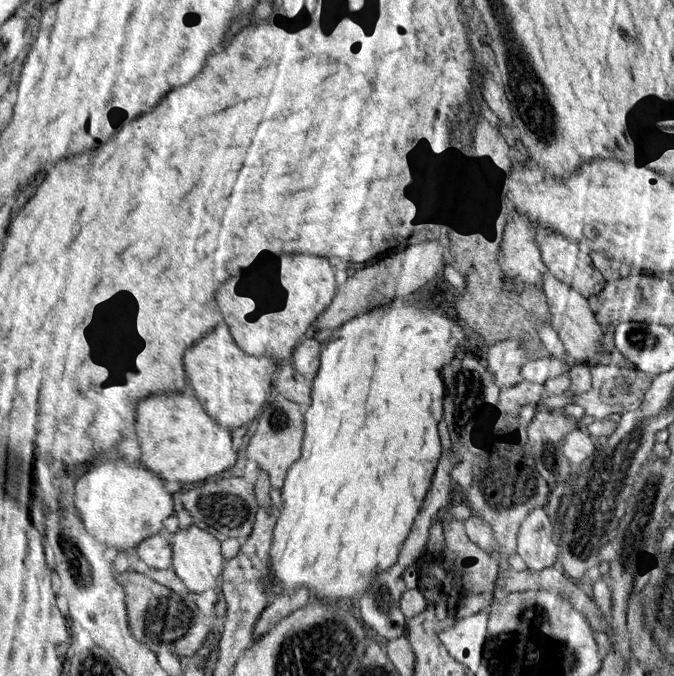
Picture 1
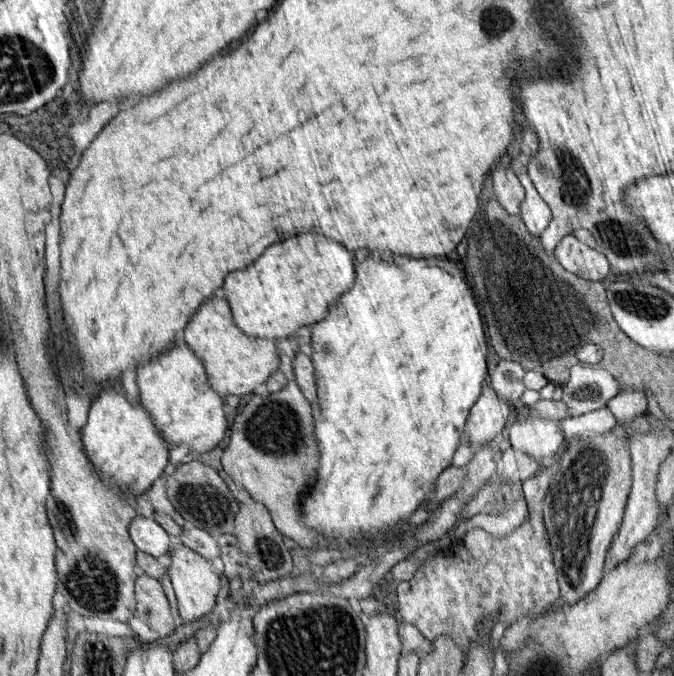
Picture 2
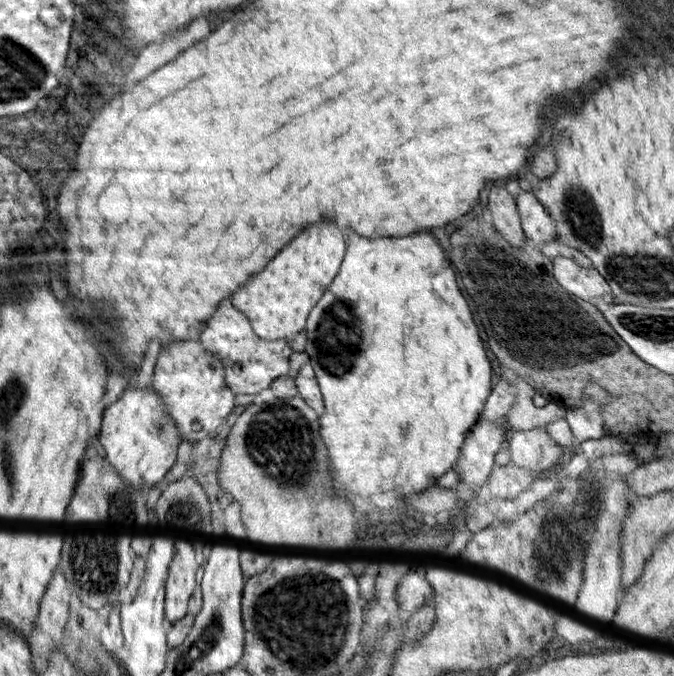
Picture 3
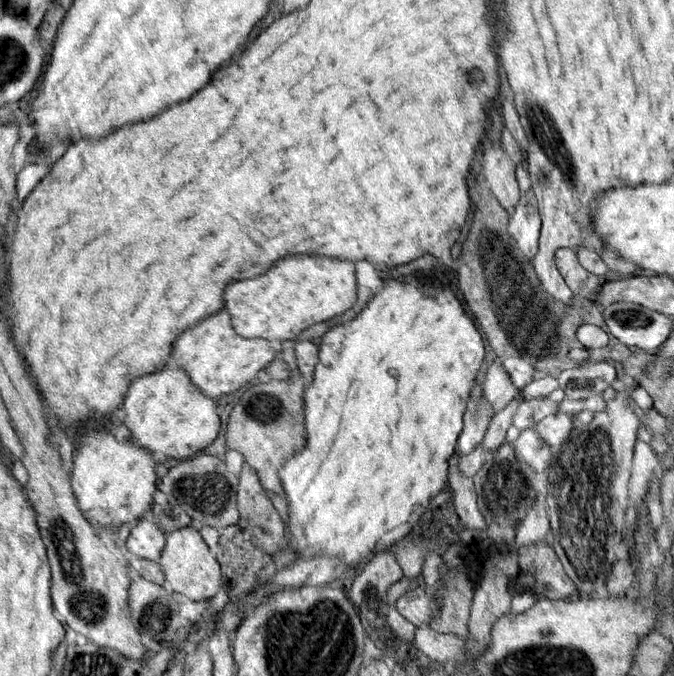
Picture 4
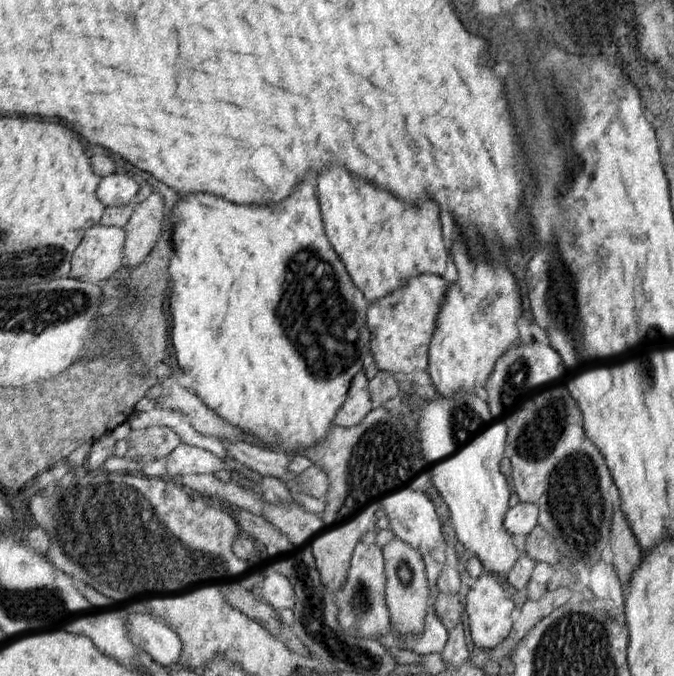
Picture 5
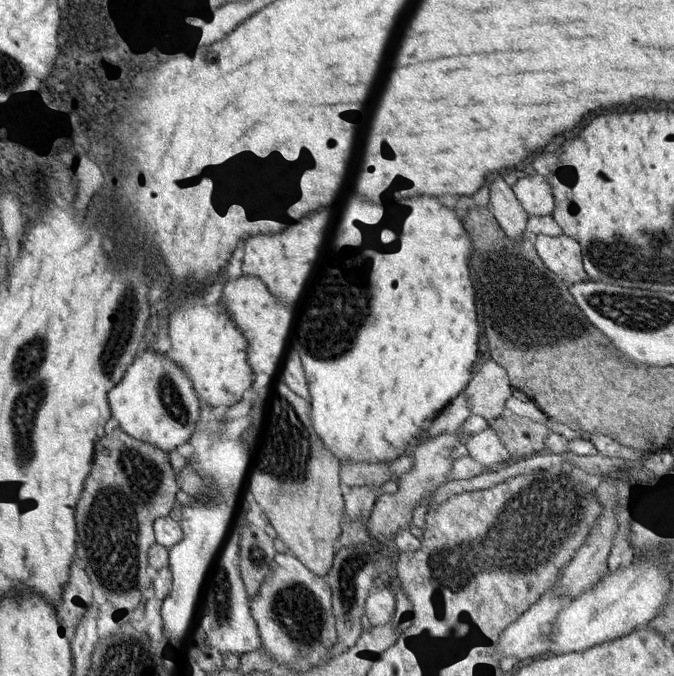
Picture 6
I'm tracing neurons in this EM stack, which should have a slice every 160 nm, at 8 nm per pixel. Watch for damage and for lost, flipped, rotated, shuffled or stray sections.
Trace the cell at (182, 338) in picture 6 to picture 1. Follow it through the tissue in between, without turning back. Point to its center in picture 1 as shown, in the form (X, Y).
(187, 449)

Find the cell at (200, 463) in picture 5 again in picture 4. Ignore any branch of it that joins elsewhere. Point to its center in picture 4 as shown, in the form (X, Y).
(556, 428)

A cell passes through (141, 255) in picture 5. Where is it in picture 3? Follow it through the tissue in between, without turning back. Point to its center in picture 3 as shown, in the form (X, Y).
(503, 214)

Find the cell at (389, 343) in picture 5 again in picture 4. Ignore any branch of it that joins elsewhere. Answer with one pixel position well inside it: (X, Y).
(222, 360)

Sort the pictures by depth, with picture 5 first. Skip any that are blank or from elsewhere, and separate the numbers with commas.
5, 6, 3, 2, 4, 1

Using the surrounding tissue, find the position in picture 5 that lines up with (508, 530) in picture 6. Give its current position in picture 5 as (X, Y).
(153, 546)

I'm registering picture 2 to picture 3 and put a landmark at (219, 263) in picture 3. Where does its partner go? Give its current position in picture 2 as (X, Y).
(210, 239)

